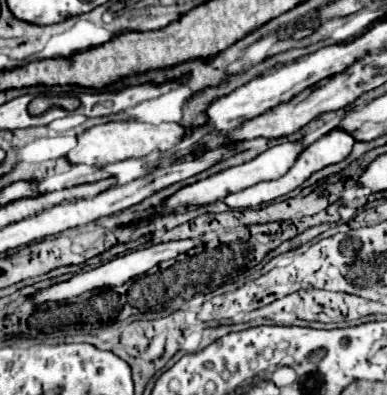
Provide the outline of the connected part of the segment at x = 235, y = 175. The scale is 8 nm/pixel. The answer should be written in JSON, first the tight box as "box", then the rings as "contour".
{"box":[157,142,305,216],"contour":[[[285,142],[285,144],[279,144],[279,146],[273,146],[269,150],[265,150],[263,154],[259,154],[255,160],[251,162],[245,162],[241,166],[235,166],[235,168],[227,168],[211,178],[205,178],[193,186],[185,186],[181,188],[177,194],[173,194],[171,198],[167,198],[163,202],[163,210],[157,214],[157,216],[165,216],[169,214],[171,208],[179,206],[179,204],[207,204],[207,202],[213,202],[213,200],[223,200],[225,196],[233,194],[233,192],[239,192],[239,190],[245,190],[257,182],[263,182],[263,180],[277,180],[281,178],[283,174],[289,172],[289,168],[295,164],[295,160],[299,158],[299,154],[305,150],[305,144],[301,142]]]}

